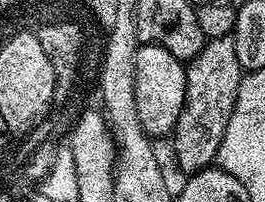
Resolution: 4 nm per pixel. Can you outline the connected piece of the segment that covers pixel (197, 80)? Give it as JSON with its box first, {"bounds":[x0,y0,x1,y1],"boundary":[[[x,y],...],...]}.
{"bounds":[173,35,245,176],"boundary":[[[227,35],[206,40],[199,55],[186,64],[187,88],[183,112],[173,132],[173,163],[184,171],[184,176],[204,171],[218,160],[229,117],[235,111],[239,83],[245,74],[245,68],[239,63],[242,62],[234,38]]]}

